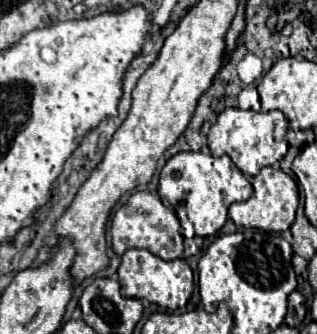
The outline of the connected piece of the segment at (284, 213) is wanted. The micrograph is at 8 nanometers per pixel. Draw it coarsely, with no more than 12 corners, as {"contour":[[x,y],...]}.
{"contour":[[266,166],[250,200],[230,206],[236,226],[284,232],[294,222],[298,186]]}

